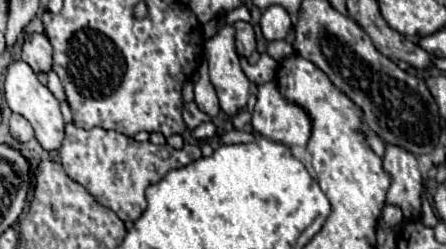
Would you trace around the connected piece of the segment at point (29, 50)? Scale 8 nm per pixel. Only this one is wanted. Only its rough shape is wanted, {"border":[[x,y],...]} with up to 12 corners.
{"border":[[30,35],[22,59],[34,73],[52,71],[52,45],[46,35]]}

